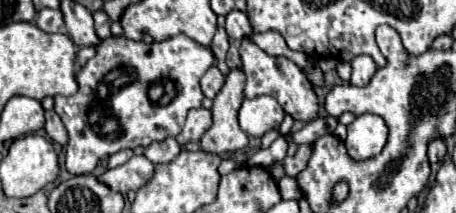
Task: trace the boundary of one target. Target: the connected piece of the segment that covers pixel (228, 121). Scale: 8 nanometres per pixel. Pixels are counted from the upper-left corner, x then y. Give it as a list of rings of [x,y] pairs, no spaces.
[[[232,68],[226,74],[226,82],[214,98],[212,106],[214,122],[208,134],[204,134],[204,138],[200,140],[204,152],[222,154],[246,148],[248,136],[238,126],[238,110],[244,102],[244,82],[246,74],[242,68]]]

